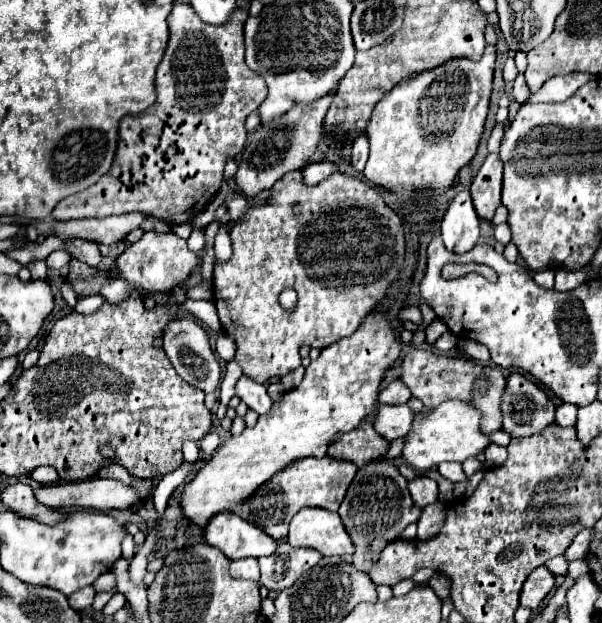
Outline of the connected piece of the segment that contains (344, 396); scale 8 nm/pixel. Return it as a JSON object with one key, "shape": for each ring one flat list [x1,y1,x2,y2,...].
{"shape":[[370,312,352,336,330,344,308,364,300,386,274,402,268,416,260,416,254,428,230,436,214,452,212,460,198,470,178,498,184,518,204,530,214,514,232,512,290,462,306,456,326,456,334,438,354,430,374,412,380,382,386,370,400,358,400,350,402,346,394,336,390,320,380,312]]}

